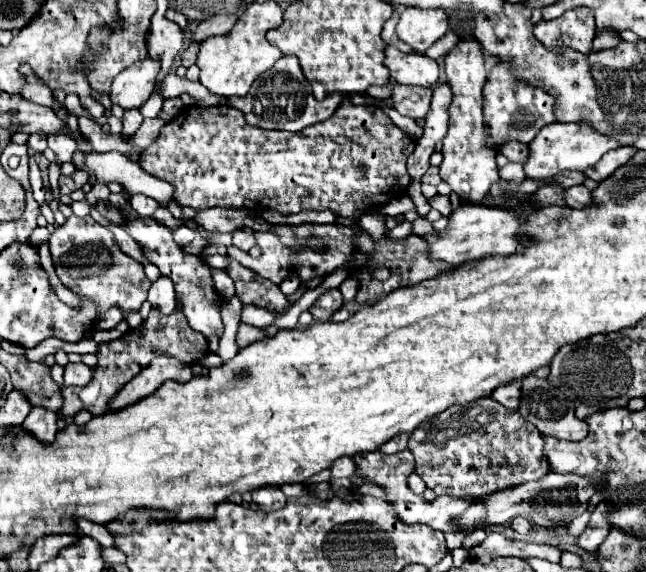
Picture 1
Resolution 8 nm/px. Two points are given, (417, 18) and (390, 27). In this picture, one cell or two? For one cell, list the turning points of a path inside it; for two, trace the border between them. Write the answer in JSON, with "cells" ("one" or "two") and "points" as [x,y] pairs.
{"cells":"two","points":[[399,11],[396,35],[398,39],[410,45],[413,50]]}

